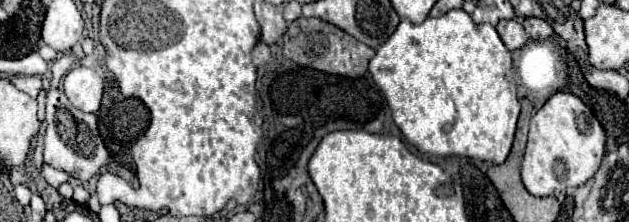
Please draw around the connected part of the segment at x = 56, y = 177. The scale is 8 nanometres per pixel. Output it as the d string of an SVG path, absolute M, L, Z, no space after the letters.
M44 164L44 168L42 168L42 176L44 176L46 182L48 182L50 186L54 186L54 188L58 188L60 184L64 184L64 182L70 180L70 174L68 174L68 172L56 170L56 168L48 166L48 164Z

